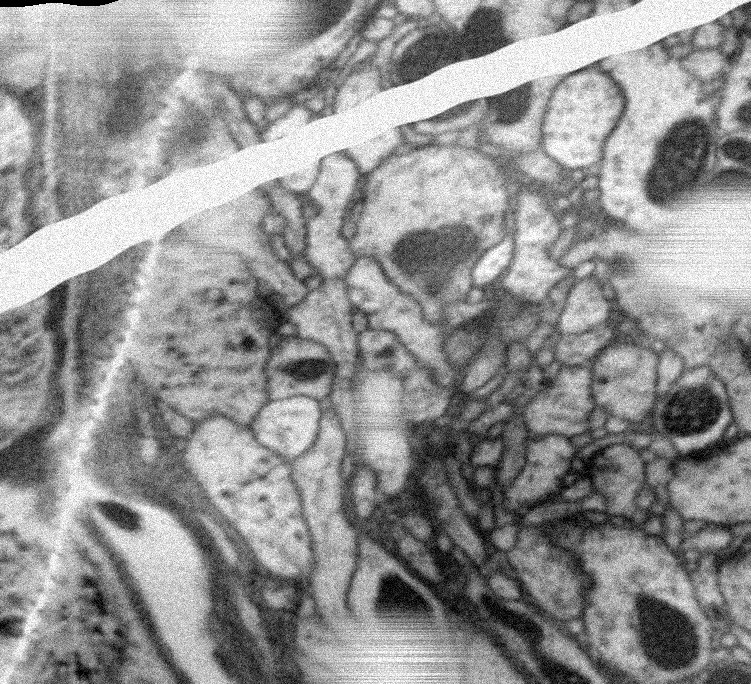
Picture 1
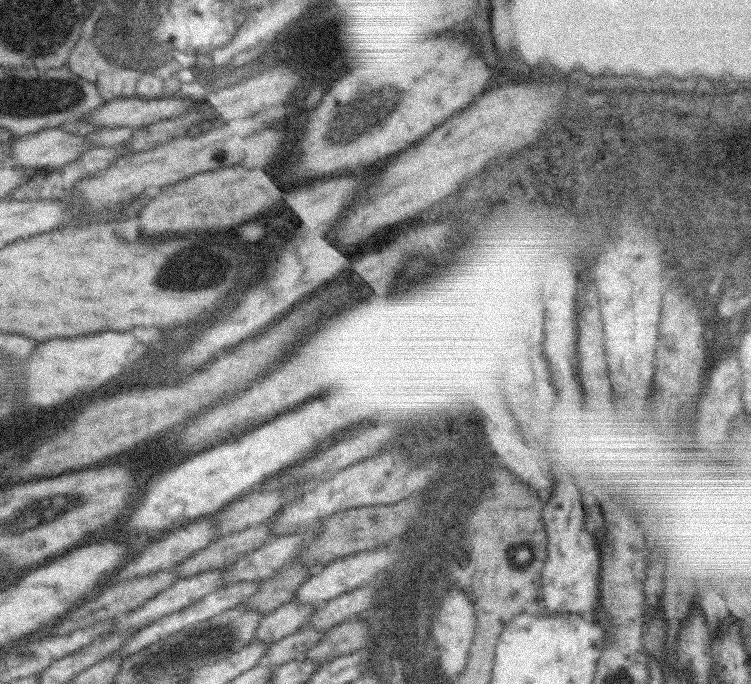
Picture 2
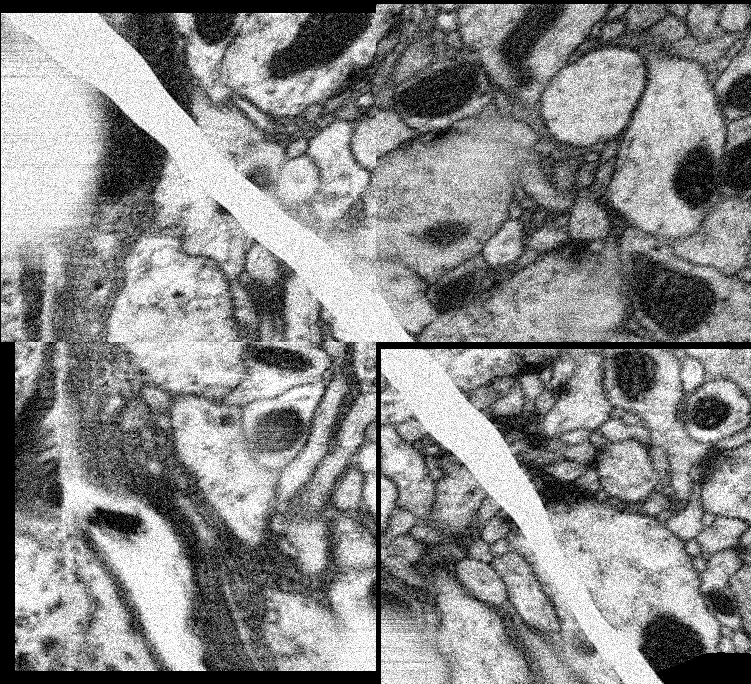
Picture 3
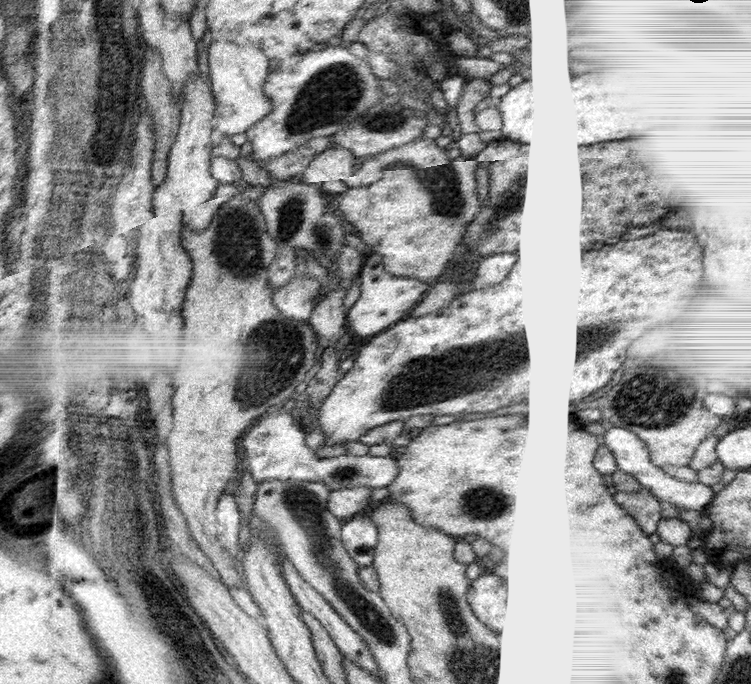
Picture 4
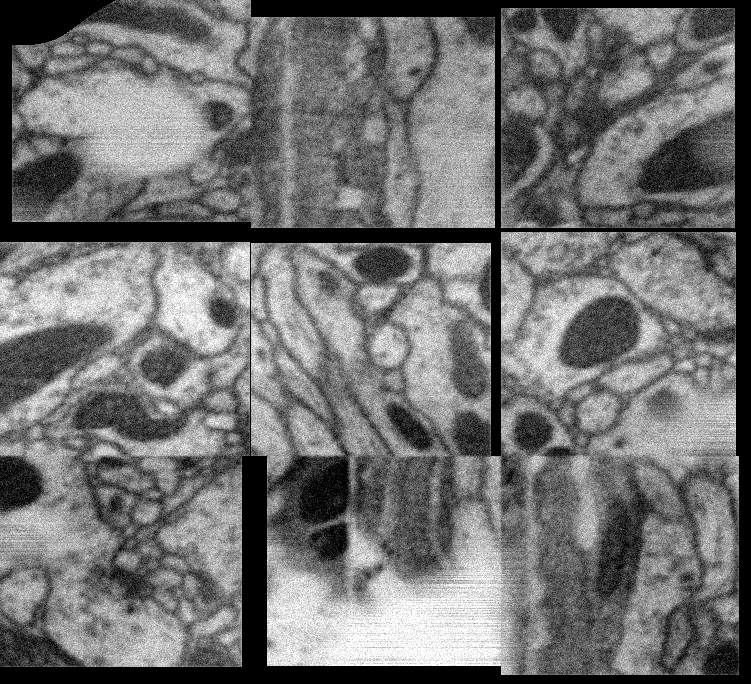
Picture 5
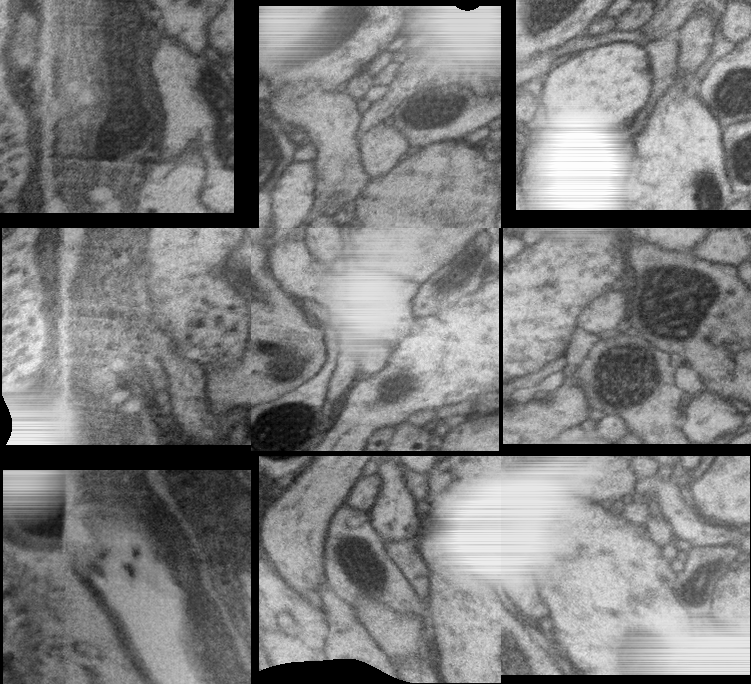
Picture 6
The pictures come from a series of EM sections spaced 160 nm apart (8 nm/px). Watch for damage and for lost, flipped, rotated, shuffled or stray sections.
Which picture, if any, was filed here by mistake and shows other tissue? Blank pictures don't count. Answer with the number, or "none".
2

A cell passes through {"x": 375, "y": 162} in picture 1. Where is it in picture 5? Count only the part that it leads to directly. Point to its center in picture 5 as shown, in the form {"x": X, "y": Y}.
{"x": 598, "y": 413}

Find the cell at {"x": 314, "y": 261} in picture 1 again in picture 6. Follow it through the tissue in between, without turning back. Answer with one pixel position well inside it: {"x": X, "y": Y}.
{"x": 332, "y": 120}

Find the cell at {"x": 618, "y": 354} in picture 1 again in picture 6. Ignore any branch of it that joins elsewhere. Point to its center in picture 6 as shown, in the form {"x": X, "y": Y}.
{"x": 628, "y": 377}

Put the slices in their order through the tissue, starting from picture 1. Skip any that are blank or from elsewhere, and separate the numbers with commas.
1, 3, 6, 4, 5

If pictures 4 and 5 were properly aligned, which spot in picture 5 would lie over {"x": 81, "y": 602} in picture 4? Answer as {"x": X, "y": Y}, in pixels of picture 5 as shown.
{"x": 377, "y": 585}

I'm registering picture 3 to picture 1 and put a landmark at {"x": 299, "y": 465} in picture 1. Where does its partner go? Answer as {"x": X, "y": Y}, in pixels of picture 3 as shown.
{"x": 288, "y": 456}

